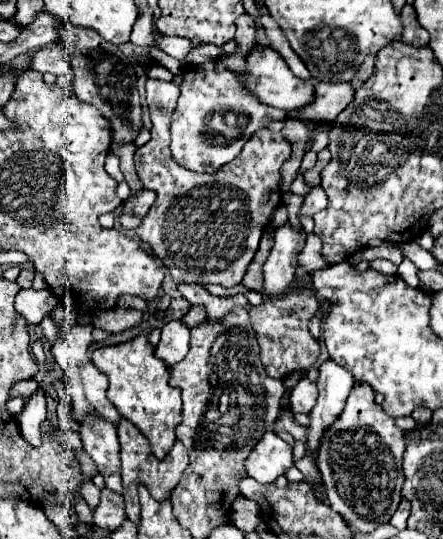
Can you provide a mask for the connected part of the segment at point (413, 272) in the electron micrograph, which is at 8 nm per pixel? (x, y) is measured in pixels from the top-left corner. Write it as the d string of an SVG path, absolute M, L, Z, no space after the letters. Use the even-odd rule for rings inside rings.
M404 258L402 264L398 266L398 274L406 280L406 284L418 286L418 268L416 268L408 258Z

